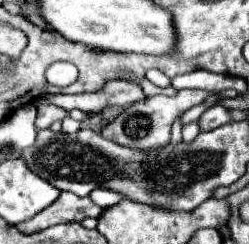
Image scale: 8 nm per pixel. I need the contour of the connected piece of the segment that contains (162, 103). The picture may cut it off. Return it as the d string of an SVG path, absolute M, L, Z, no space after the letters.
M177 90L175 96L143 98L139 102L129 104L127 108L123 108L123 112L113 122L103 126L101 134L105 138L115 140L117 144L125 144L129 148L157 148L157 146L169 142L173 120L179 114L183 114L185 110L193 108L195 104L201 104L207 96L209 96L209 92L205 92L205 90Z

